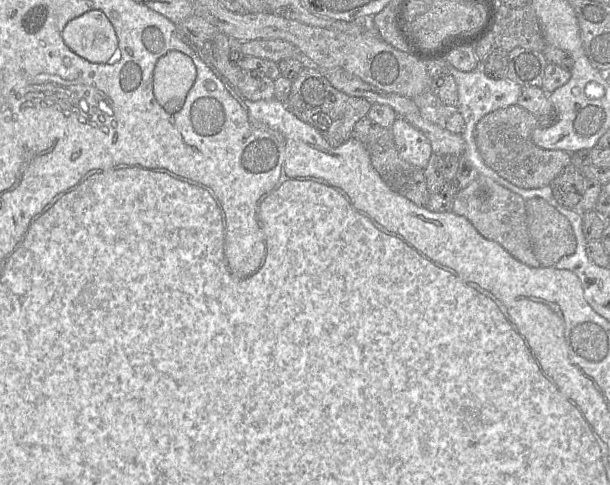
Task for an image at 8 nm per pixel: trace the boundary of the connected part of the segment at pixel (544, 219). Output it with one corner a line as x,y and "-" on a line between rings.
542,198
526,201
527,225
534,254
541,267
554,267
563,257
572,255
576,250
576,238
569,220

